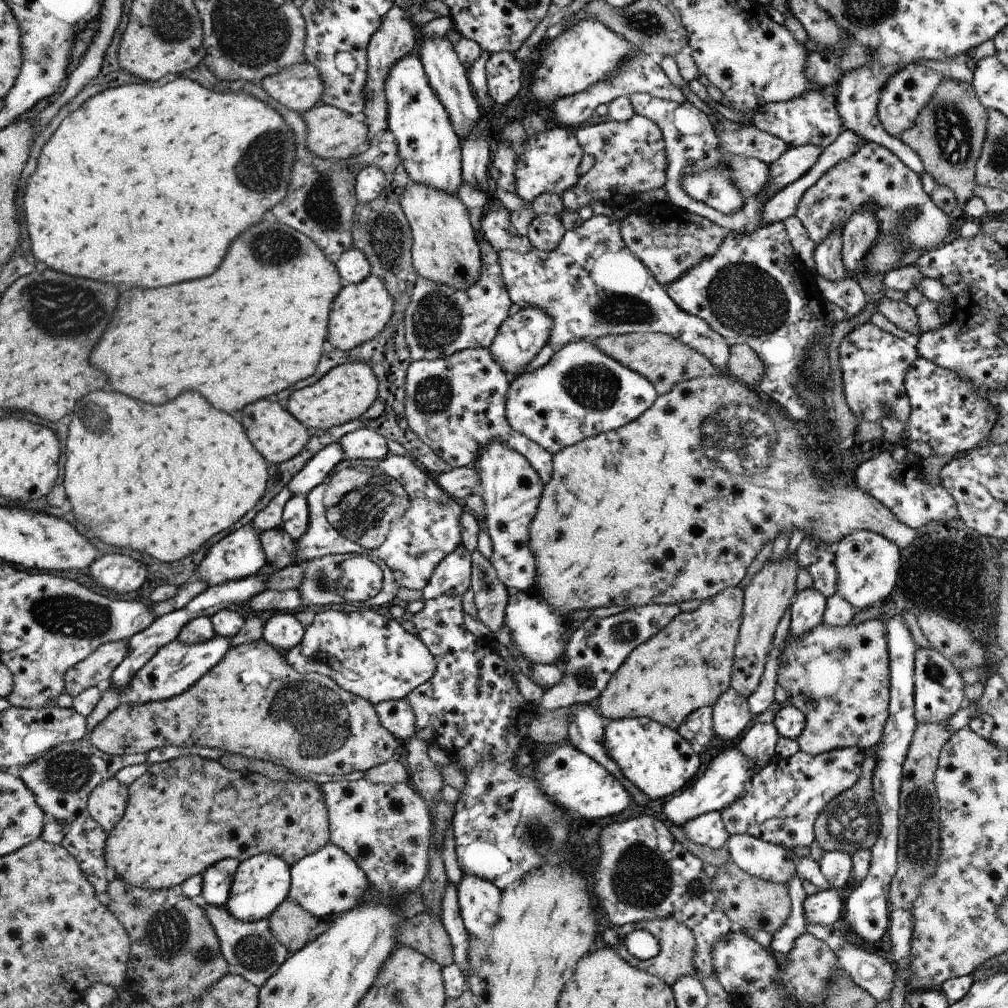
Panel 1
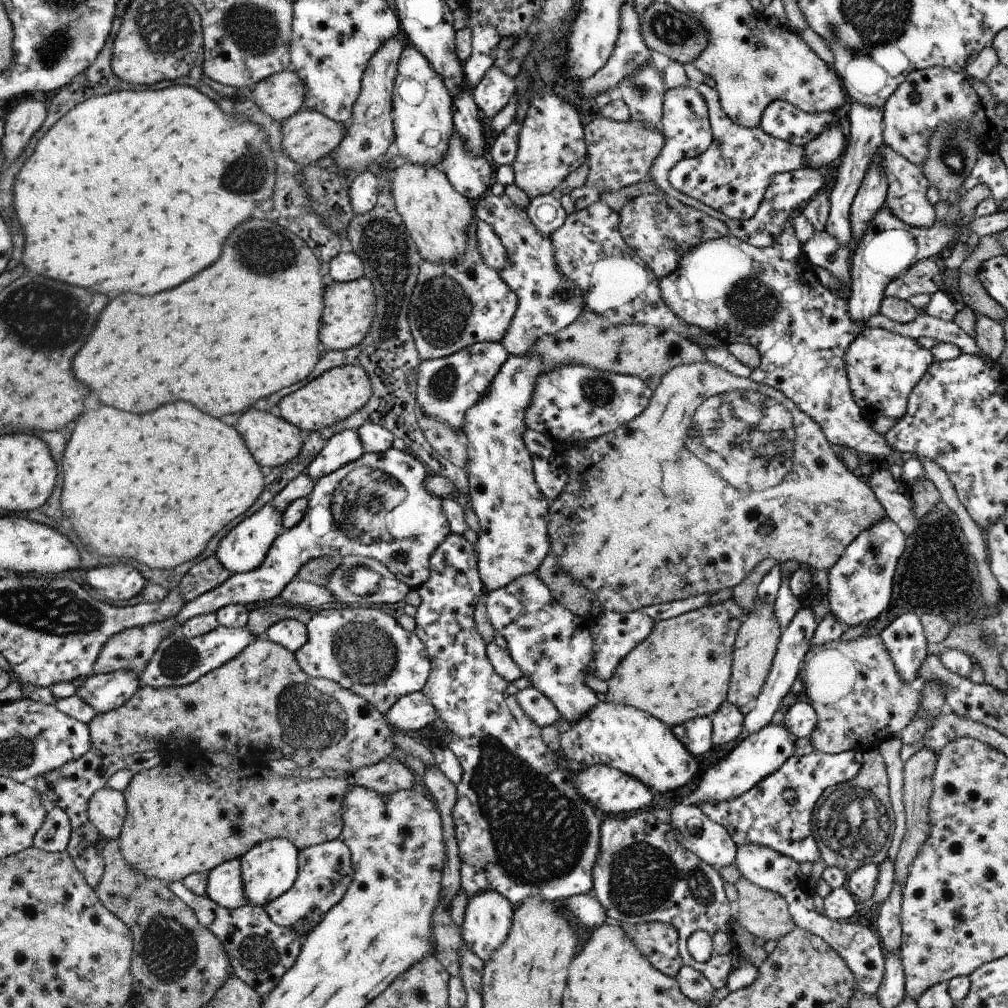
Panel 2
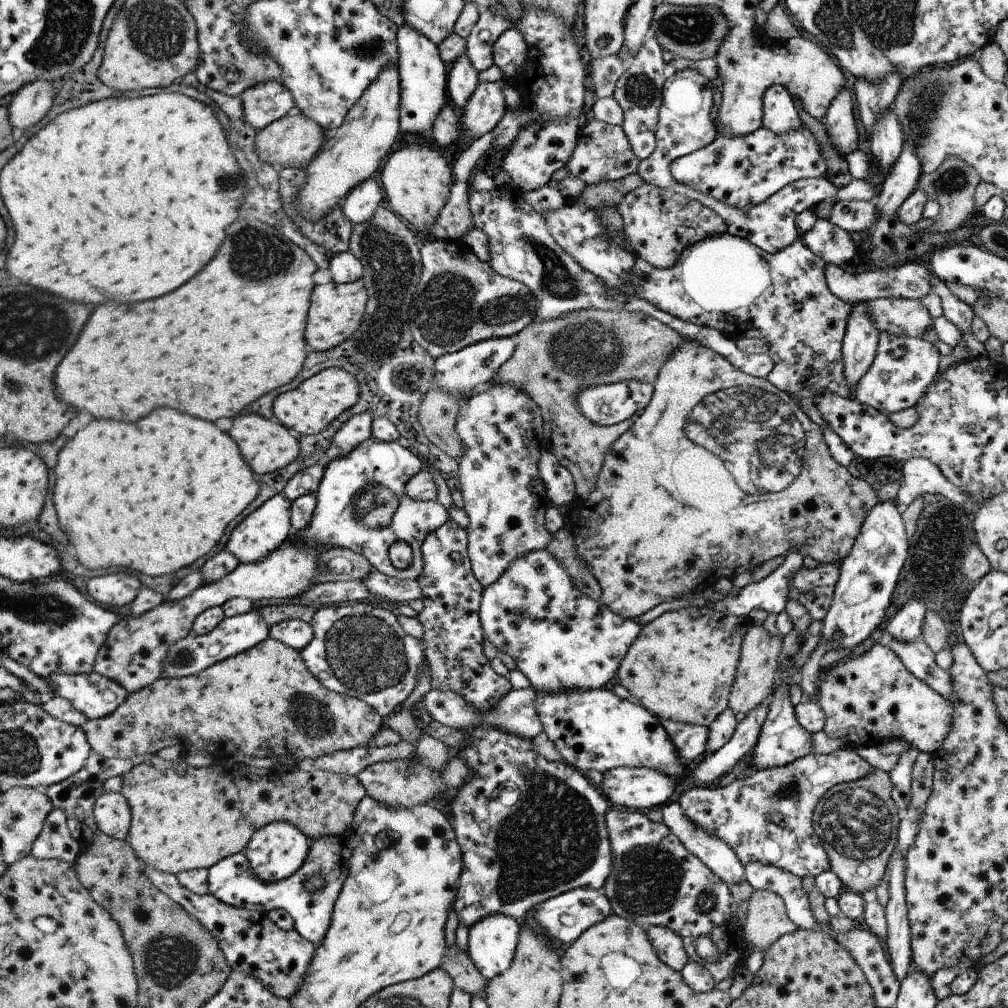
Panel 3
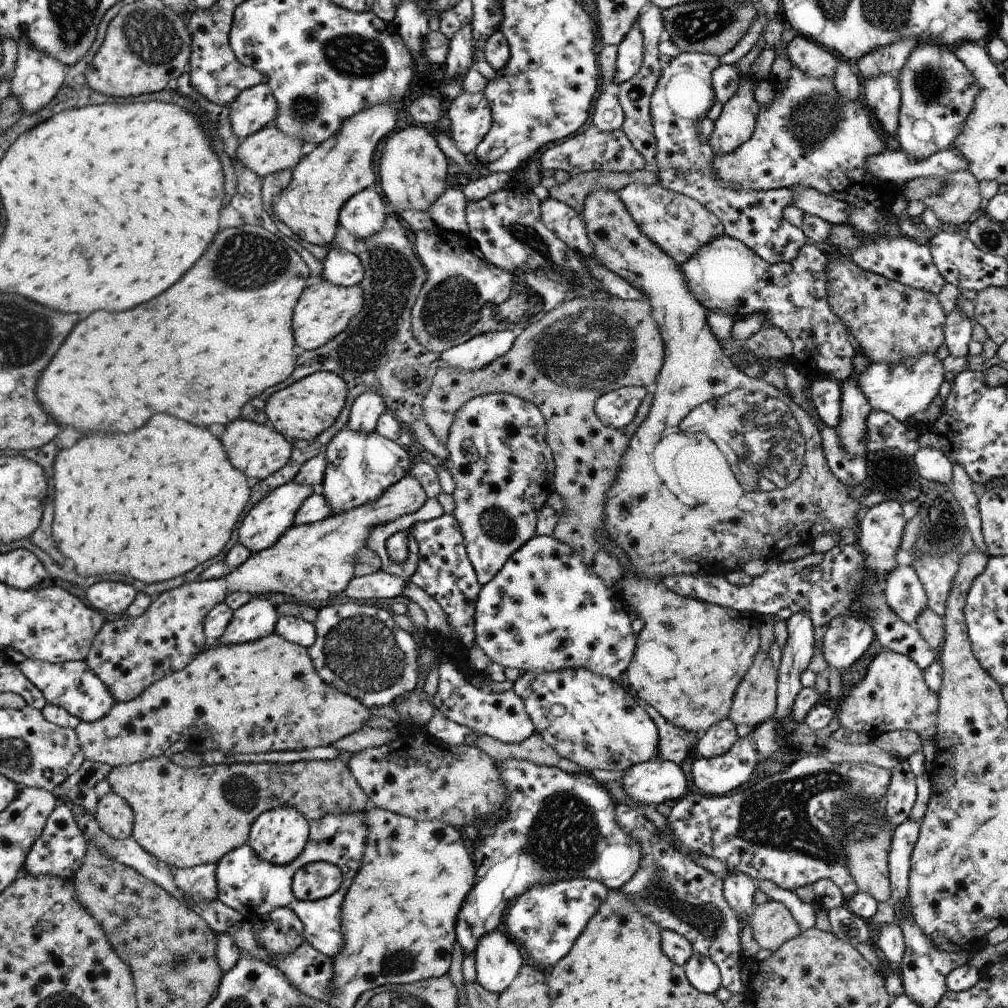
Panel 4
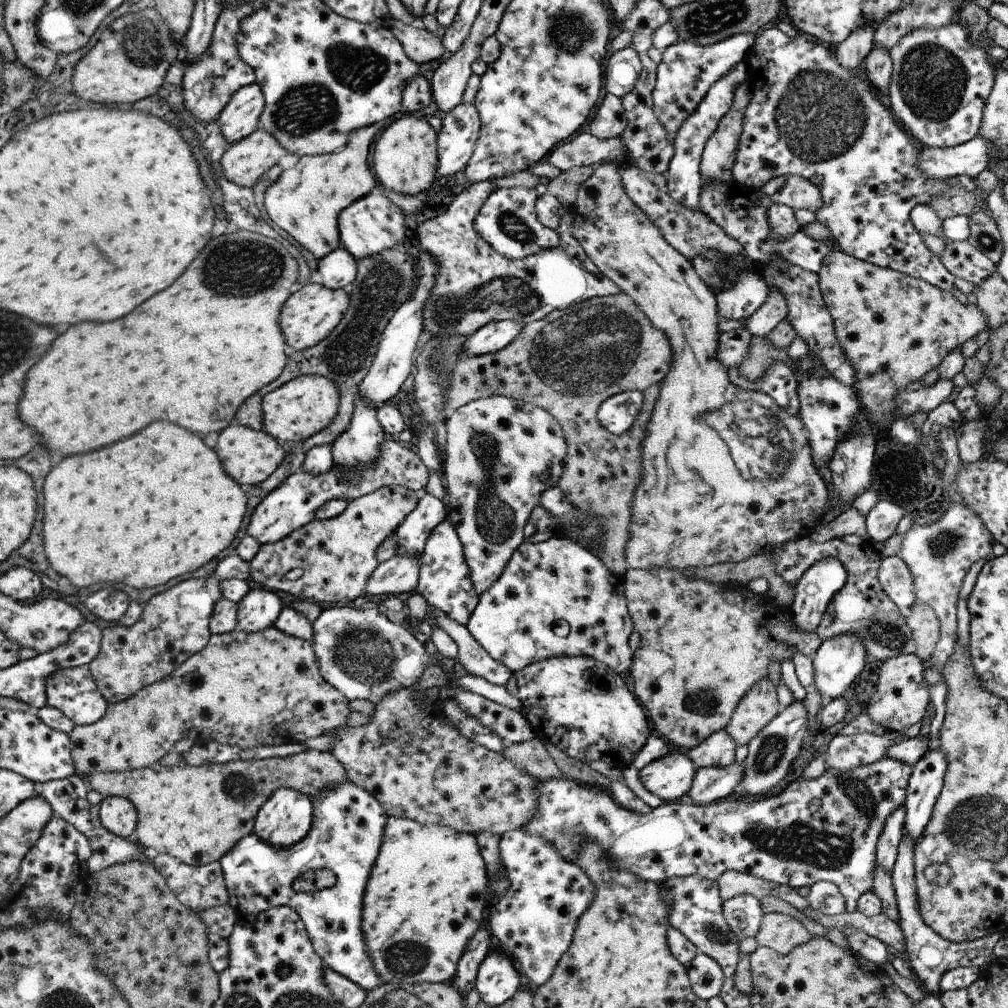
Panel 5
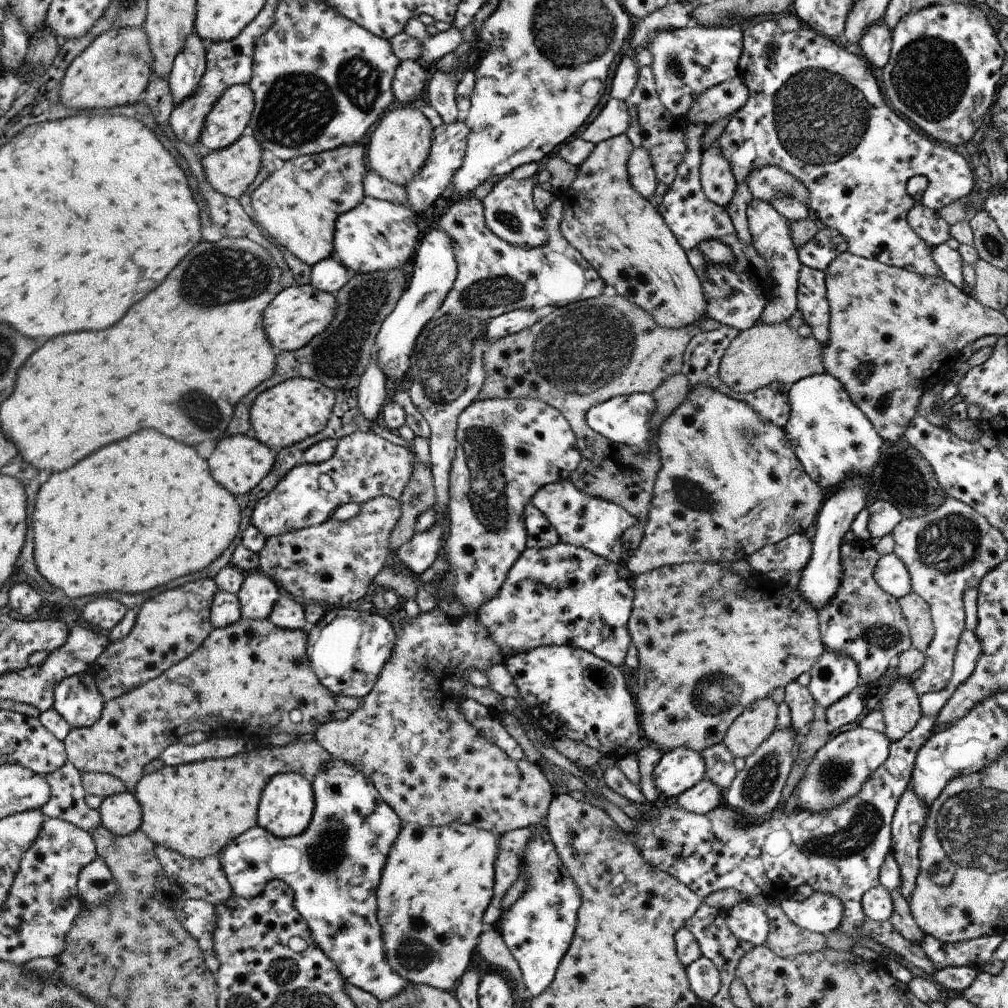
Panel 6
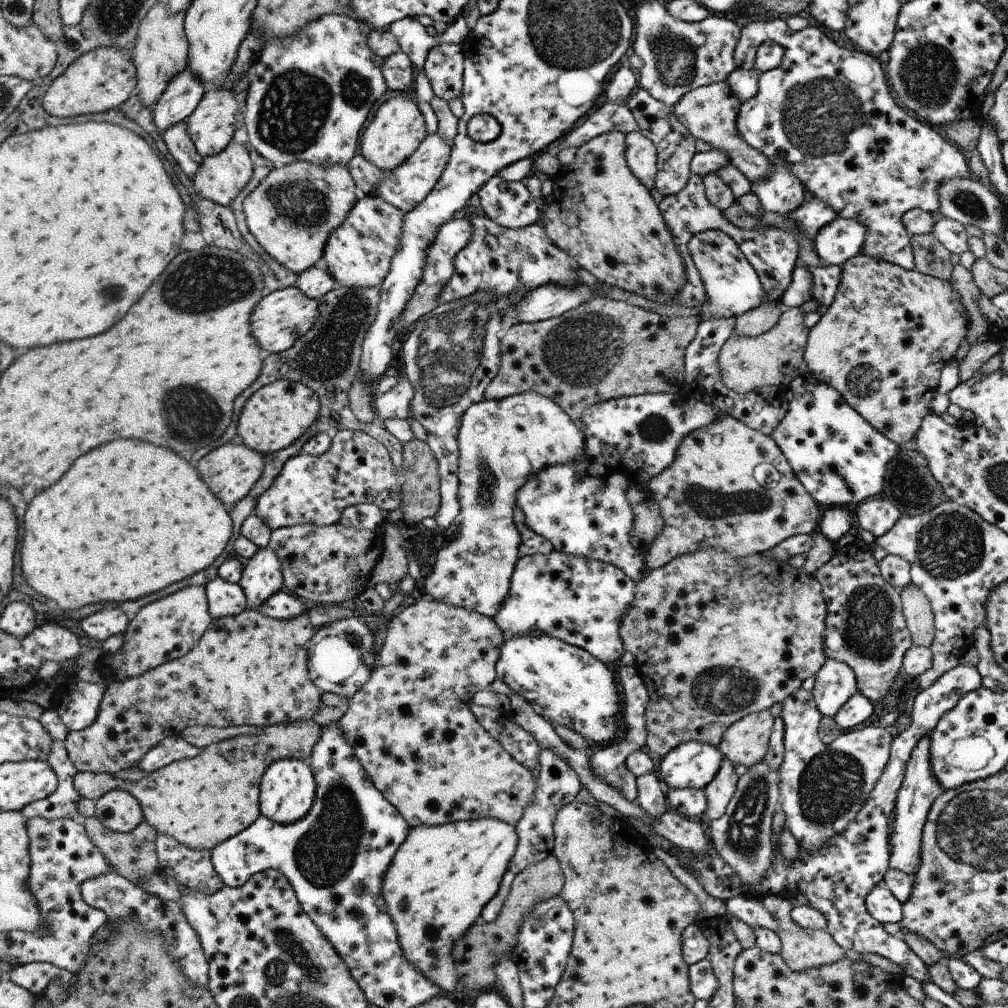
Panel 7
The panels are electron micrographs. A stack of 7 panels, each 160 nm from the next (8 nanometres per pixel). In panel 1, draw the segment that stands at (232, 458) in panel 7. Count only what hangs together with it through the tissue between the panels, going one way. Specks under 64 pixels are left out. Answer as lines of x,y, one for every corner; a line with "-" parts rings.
260,399
246,406
246,410
242,410
242,424
250,442
266,458
268,464
278,464
296,457
305,449
310,438
306,425
294,418
288,410
284,410
276,400

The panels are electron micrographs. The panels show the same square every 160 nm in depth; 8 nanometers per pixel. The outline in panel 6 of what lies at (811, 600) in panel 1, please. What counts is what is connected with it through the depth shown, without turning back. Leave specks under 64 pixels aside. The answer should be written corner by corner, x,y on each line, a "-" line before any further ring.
704,779
693,789
678,794
676,803
686,812
704,815
724,803
723,792
720,792
720,788
714,786
710,780

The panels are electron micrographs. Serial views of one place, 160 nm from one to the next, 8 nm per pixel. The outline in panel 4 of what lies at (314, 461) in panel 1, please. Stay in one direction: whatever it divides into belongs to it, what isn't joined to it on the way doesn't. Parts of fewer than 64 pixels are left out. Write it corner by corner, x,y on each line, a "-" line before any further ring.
366,392
360,394
350,410
350,417
346,424
347,430
358,430
358,432
373,432
376,429
377,421
386,411
386,402
383,396

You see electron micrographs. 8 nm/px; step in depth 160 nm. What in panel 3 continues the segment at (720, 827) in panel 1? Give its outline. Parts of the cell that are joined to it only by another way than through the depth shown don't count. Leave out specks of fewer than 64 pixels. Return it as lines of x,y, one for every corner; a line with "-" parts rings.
671,803
663,806
663,823
669,827
672,834
677,835
684,845
697,855
710,870
714,871
728,886
736,884
744,879
744,865
740,862
734,849
718,835
709,833
704,827
698,826
690,817
686,816
680,803

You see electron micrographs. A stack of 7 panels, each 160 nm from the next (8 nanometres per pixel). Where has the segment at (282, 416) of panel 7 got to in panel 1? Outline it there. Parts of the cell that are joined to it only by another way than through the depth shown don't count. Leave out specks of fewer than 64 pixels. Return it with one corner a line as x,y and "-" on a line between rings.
347,362
336,365
317,382
294,391
288,398
288,411
310,428
332,429
362,416
378,394
378,380
368,364

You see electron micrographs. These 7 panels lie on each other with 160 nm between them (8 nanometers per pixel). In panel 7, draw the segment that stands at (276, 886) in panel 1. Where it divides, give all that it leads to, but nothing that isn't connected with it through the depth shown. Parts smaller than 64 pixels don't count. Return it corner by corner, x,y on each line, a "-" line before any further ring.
282,758
272,762
262,776
259,795
260,813
266,818
273,819
274,822
292,824
300,818
305,818
313,809
314,798
316,798
316,782
308,761

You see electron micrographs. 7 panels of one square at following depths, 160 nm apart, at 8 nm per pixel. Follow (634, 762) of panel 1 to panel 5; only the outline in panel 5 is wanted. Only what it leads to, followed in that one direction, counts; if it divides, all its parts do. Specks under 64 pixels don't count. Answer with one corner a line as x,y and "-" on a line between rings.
552,656
532,662
522,670
516,670
513,675
518,682
516,694
522,703
521,713
532,724
536,737
542,743
554,744
572,758
578,758
584,763
590,760
603,760
614,766
615,760
621,755
626,761
626,767
630,767
649,740
648,736
652,730
648,726
648,718
642,706
632,696
624,680
609,666
598,662
595,658

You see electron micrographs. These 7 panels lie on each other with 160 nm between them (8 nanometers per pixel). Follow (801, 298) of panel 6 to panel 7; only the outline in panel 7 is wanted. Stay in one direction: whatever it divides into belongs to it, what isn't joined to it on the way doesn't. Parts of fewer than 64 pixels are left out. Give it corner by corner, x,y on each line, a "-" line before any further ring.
841,266
808,267
808,270
814,280
812,297
820,304
818,312
822,315
832,305
838,292
838,284
842,280

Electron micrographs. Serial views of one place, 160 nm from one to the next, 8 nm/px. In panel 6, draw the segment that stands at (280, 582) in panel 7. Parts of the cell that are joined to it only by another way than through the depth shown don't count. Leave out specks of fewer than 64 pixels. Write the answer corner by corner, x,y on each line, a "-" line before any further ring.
257,570
246,574
242,587
237,593
241,618
251,620
269,618
282,593
282,589
264,572

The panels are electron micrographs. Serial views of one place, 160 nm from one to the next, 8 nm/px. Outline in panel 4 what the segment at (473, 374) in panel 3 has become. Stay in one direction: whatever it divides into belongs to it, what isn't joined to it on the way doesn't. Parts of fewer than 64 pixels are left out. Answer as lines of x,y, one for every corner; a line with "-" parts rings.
512,330
486,332
462,345
446,350
440,358
449,368
474,372
489,366
496,358
507,354
517,336
518,332

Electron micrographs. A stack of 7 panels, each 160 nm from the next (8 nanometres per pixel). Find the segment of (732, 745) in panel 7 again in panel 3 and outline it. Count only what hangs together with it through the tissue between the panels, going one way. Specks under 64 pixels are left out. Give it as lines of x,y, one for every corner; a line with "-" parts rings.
754,625
746,631
741,642
741,651
738,657
738,664
734,682
729,694
729,706
734,714
744,712
748,714
756,708
769,692
774,690
774,684
778,680
779,656
782,650
782,637
771,634
762,625

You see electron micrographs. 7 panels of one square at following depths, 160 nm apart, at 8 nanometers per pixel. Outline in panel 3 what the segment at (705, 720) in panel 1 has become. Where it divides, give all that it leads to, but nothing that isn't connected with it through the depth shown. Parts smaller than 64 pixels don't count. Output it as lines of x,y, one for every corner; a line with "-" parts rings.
662,718
659,721
673,739
679,757
688,762
698,761
708,753
709,728
707,726
662,720

